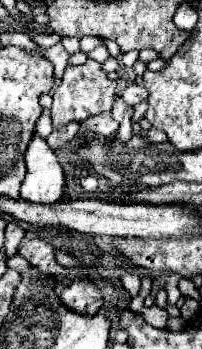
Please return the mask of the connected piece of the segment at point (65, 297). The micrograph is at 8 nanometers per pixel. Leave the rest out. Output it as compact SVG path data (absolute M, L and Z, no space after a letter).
M74 280L72 284L68 284L62 290L60 300L66 308L72 308L74 312L84 312L84 316L96 314L98 308L102 306L102 296L88 280Z

